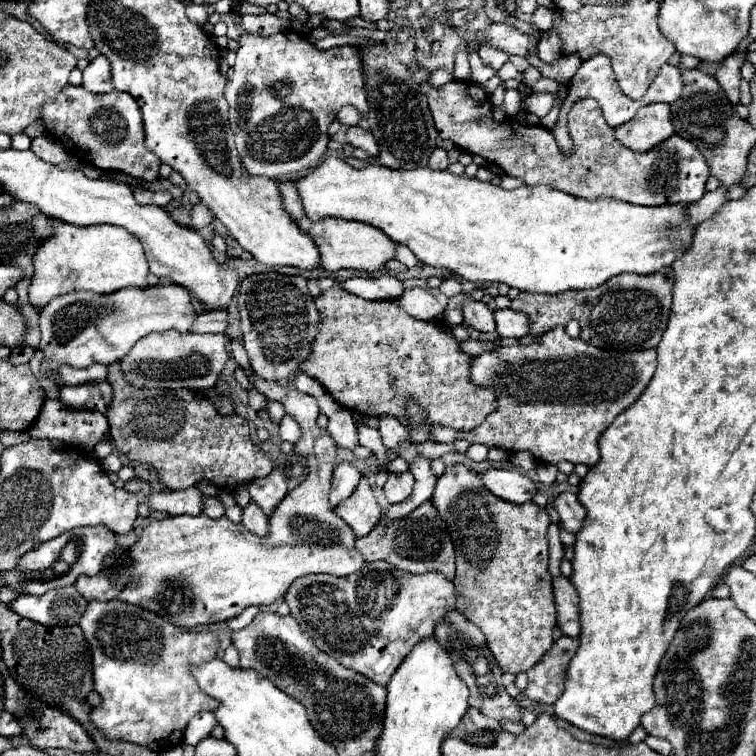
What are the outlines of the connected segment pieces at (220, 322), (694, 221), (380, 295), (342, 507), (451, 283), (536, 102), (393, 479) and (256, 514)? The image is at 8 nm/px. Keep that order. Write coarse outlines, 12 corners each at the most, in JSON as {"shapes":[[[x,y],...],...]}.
{"shapes":[[[227,312],[199,314],[203,332],[225,332]],[[719,186],[687,206],[687,218],[697,228],[727,202]],[[389,274],[351,278],[341,286],[365,300],[391,300],[403,292]],[[365,478],[335,508],[357,538],[373,530],[381,508]],[[443,280],[439,288],[447,298],[463,292],[461,282]],[[531,92],[523,110],[543,118],[555,102],[555,94]],[[389,472],[385,498],[403,502],[415,484],[413,474]],[[253,502],[243,508],[243,526],[257,536],[269,532],[265,514]]]}

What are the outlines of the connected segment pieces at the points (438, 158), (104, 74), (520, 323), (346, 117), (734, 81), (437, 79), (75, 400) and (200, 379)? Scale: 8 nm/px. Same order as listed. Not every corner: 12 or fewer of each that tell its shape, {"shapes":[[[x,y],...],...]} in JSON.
{"shapes":[[[437,148],[429,158],[429,168],[447,170],[447,152]],[[97,56],[81,86],[95,94],[113,90],[111,64]],[[511,308],[495,310],[501,338],[529,336],[529,316]],[[343,106],[337,116],[341,124],[357,126],[359,112],[353,106]],[[745,52],[727,56],[715,74],[733,106],[739,102],[739,68]],[[435,70],[429,74],[429,84],[435,88],[453,80],[447,70]],[[111,382],[63,386],[59,400],[105,414]],[[149,334],[121,360],[137,388],[205,390],[225,334]]]}

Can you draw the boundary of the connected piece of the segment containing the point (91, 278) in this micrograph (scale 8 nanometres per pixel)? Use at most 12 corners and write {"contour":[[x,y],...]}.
{"contour":[[55,222],[29,302],[145,288],[141,242],[109,224]]}

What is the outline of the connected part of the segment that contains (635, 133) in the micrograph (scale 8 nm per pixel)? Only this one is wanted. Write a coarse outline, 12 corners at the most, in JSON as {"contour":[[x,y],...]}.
{"contour":[[669,104],[641,108],[615,138],[649,152],[673,132]]}

